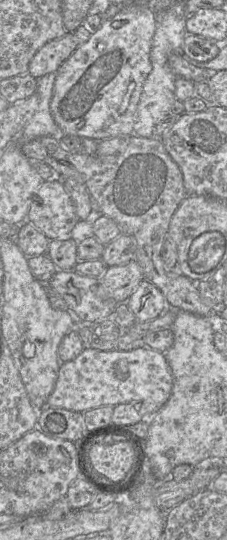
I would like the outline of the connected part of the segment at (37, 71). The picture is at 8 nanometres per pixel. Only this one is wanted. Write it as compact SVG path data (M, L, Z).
M73 32L49 41L41 47L29 63L28 73L39 79L49 73L56 73L60 66L80 46Z

